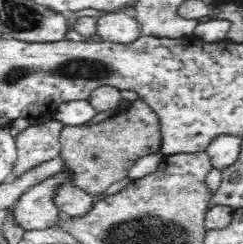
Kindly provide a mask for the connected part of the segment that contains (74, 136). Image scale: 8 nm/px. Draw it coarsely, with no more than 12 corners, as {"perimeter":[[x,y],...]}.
{"perimeter":[[141,99],[125,115],[64,126],[72,183],[98,196],[160,151],[158,116]]}

